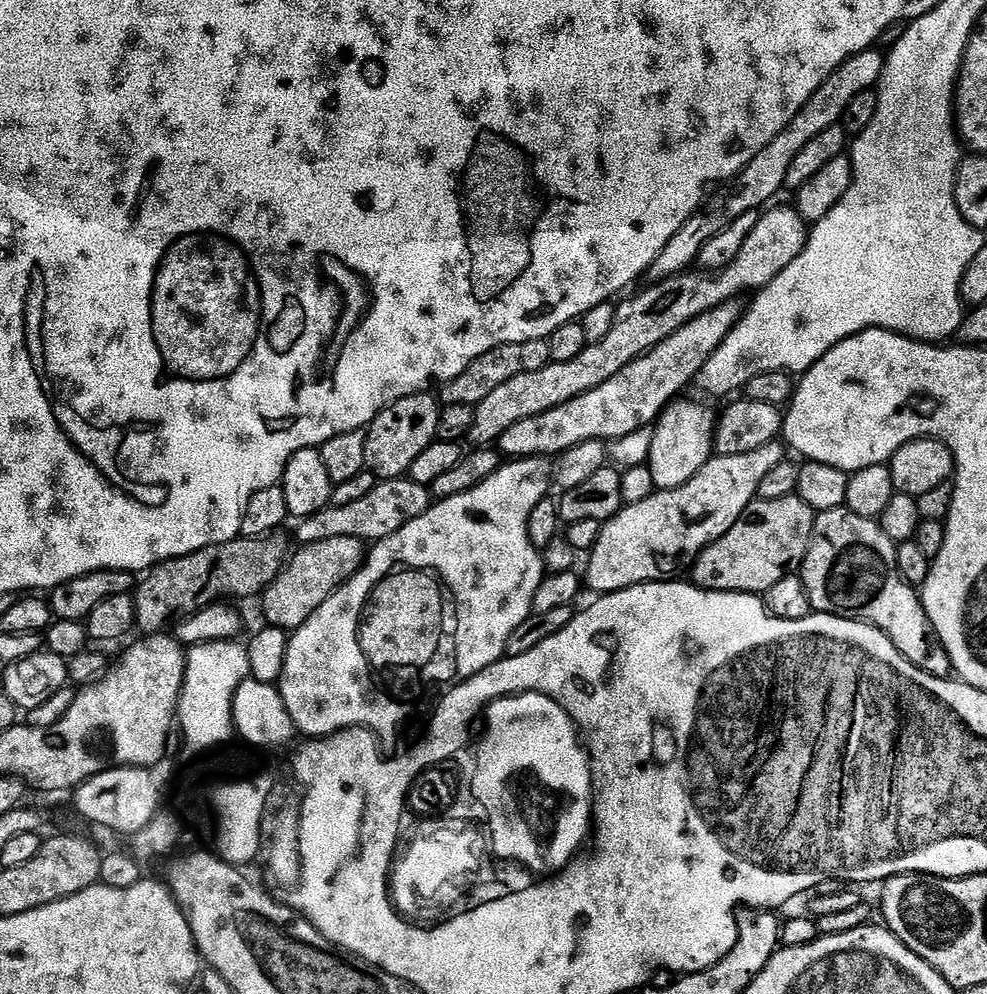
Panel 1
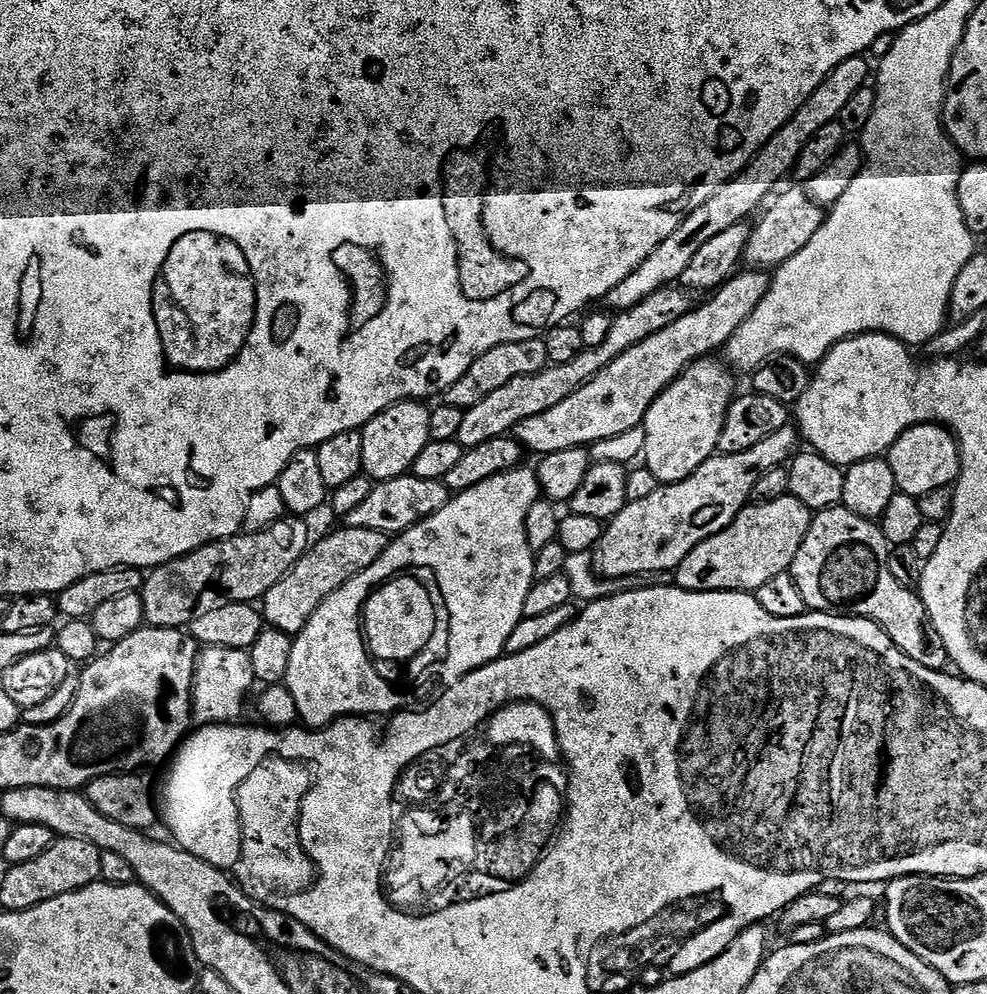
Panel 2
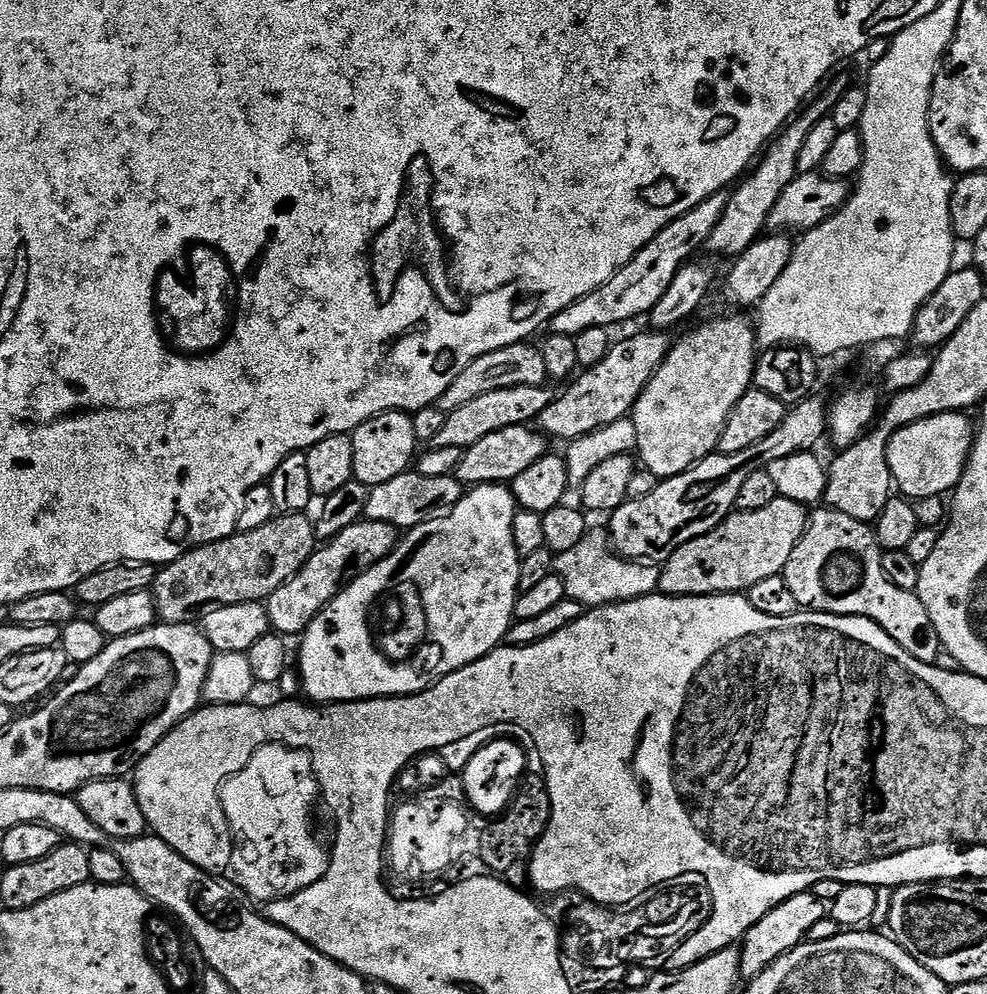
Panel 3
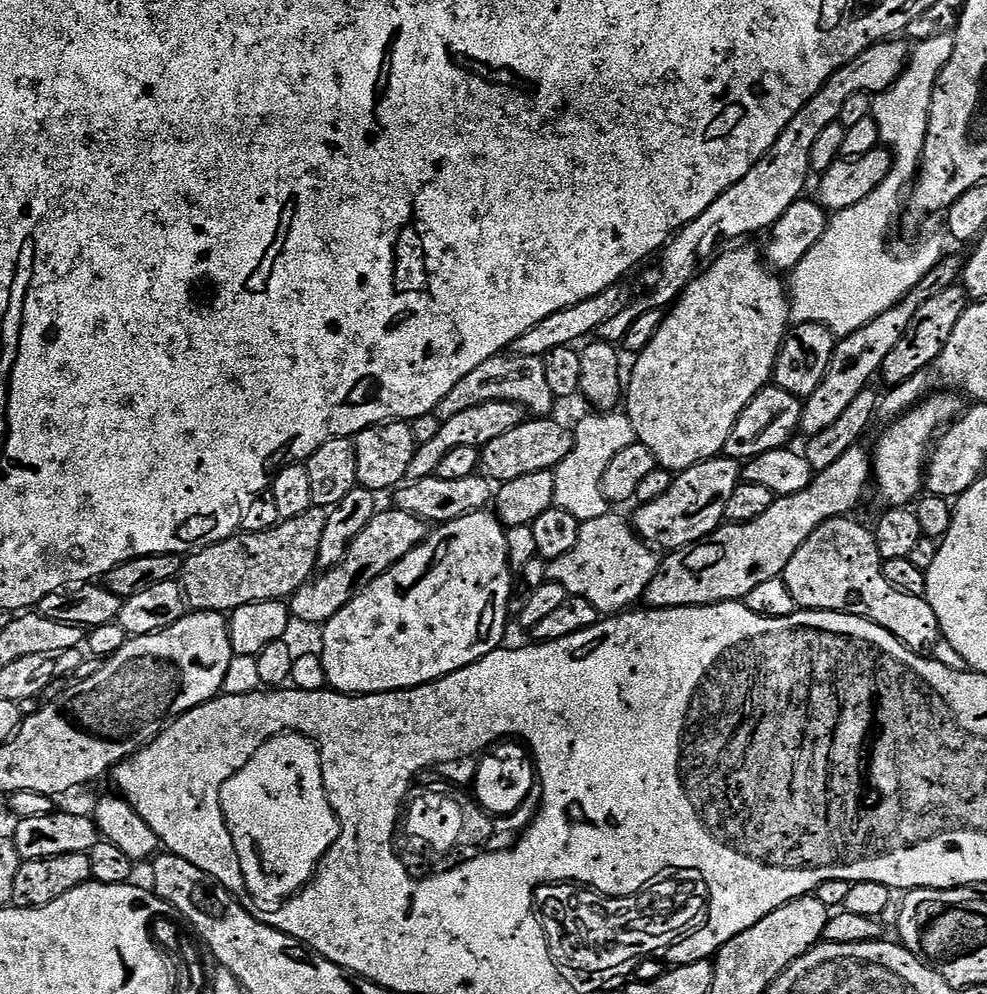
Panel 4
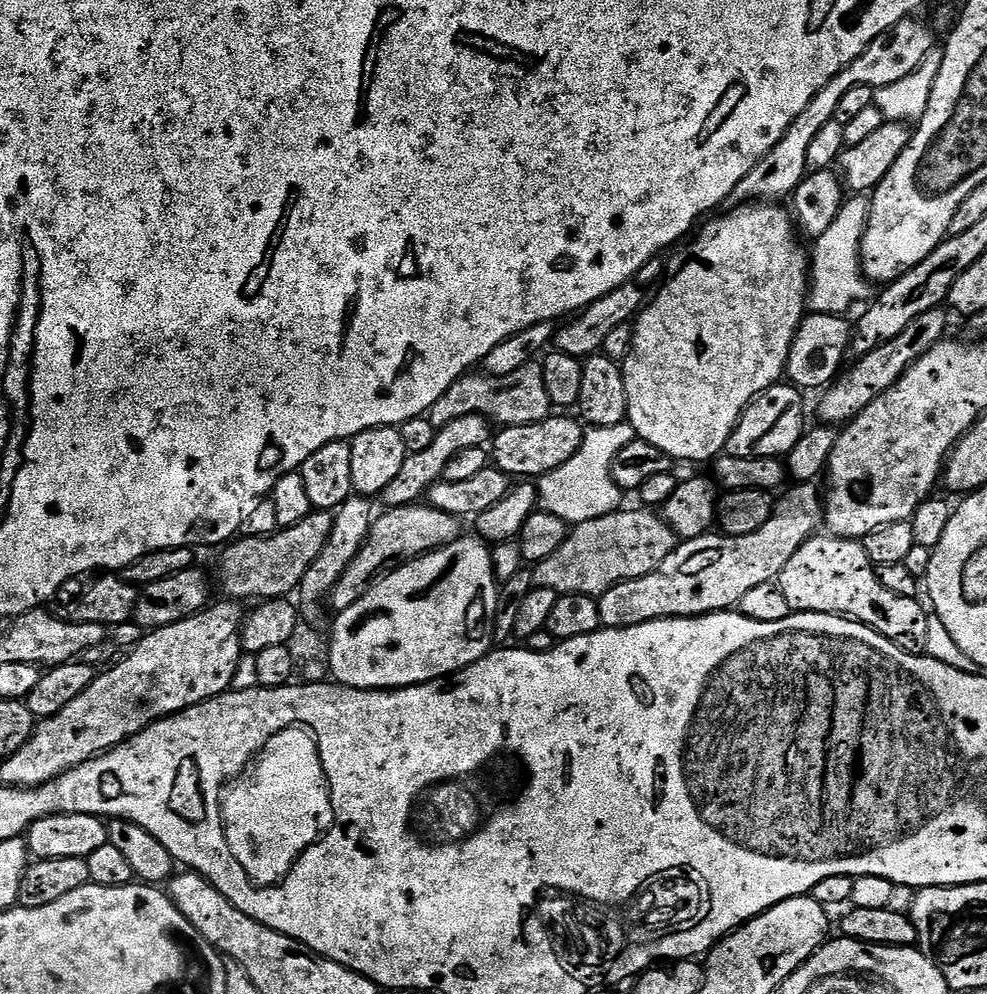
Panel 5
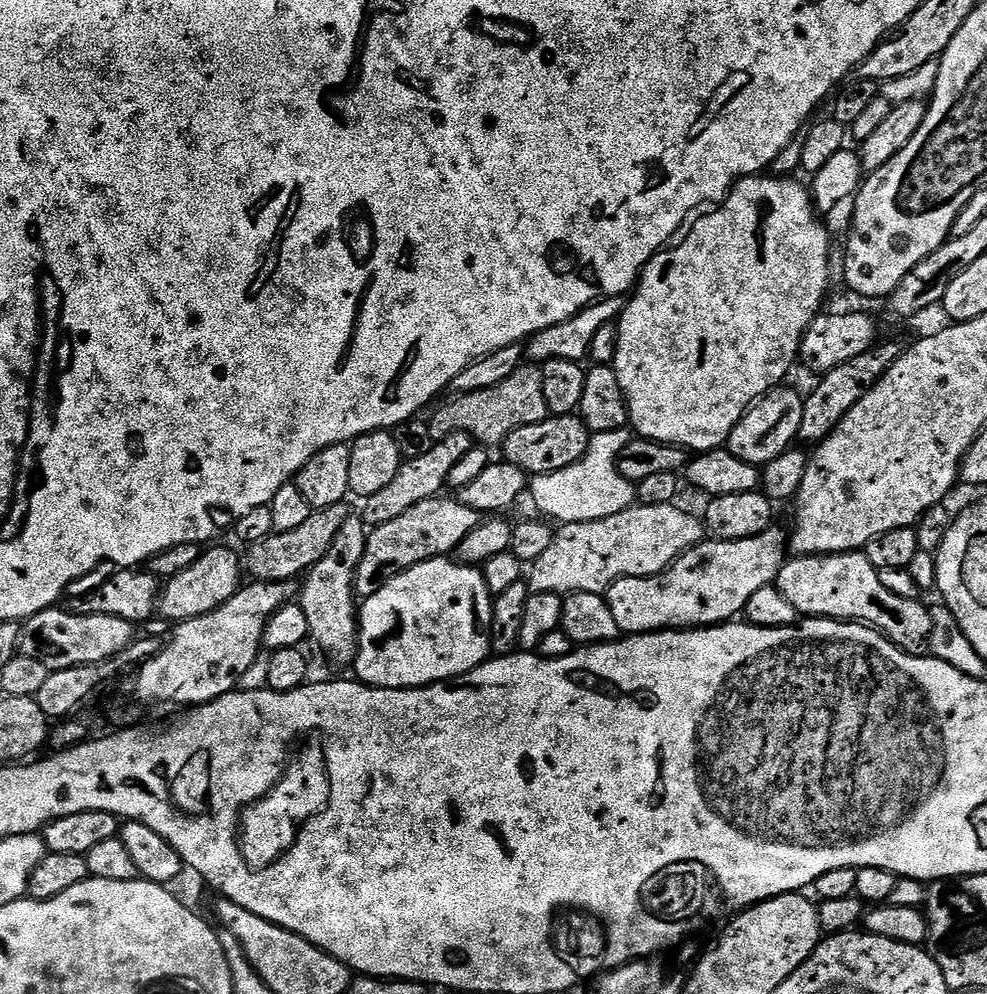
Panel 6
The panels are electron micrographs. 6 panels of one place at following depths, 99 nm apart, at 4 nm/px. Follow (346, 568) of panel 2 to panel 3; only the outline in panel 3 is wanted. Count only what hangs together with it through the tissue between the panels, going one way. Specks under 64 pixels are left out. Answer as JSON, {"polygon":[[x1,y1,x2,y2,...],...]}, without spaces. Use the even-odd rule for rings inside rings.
{"polygon":[[361,518,356,523,346,526,346,530,342,530,342,534,338,534,333,540,327,541,323,546,317,547,316,551,312,553,312,557,306,562,306,566,302,566,302,570,298,570,298,574,294,574,294,578,290,578,285,584,278,586,278,590,274,590,274,594,268,596,266,607,272,628,285,638,291,638,291,636,299,637,308,629,314,617,347,584,354,583,363,572,370,570,378,562,382,562,387,558,396,549,397,543,398,529,392,524]]}

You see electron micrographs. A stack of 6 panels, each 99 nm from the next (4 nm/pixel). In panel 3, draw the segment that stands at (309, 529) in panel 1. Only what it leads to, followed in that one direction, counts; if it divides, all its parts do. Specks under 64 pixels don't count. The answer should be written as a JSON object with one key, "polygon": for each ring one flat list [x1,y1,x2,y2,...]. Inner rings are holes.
{"polygon":[[409,470,382,482,382,486,371,489,368,493,363,519,392,524,398,530,411,530,443,516,464,497,466,488,455,475,442,478,426,478,419,470]]}

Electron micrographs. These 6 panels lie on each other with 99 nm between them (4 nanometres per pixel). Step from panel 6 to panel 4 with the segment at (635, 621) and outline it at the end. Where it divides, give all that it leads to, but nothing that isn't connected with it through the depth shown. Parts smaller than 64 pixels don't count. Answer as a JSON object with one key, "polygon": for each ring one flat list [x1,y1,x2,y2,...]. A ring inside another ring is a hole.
{"polygon":[[864,446,846,450,834,466,826,466,826,470,815,473,806,486,806,490,798,490,798,494,778,496,770,510,762,514,762,518,754,518,745,524,725,523,696,544,687,544,684,548,669,551,661,559,660,569,654,574,650,586,646,586,642,597,643,603,649,608,696,608,700,604,726,604,740,602,754,586,761,582,770,582,775,576,783,577,790,558,814,534,814,530,826,520,834,516,848,516,864,500,864,491,870,488,874,476,874,460]]}

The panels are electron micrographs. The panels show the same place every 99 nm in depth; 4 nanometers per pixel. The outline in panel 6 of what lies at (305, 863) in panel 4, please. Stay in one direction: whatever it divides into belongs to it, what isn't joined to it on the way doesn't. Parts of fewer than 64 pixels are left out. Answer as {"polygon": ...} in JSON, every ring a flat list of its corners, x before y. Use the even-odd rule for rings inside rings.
{"polygon":[[316,745,297,755,295,753,279,783,262,800,249,805,242,814,239,842,244,860,254,870,275,864,292,848,301,828,328,807,331,793,323,749]]}

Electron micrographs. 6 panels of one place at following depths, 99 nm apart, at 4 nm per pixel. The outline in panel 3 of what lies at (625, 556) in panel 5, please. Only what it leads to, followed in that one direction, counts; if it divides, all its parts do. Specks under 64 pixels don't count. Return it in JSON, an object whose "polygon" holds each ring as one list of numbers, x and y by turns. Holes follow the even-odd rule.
{"polygon":[[593,527,578,542,578,546,565,552,557,552,554,556,554,574,562,582,565,597,569,600,577,600,585,606,599,606,601,604,620,604,623,600,637,600,643,596,651,596,660,586,660,568,652,562,639,560,626,560,615,548,611,539,603,527]]}

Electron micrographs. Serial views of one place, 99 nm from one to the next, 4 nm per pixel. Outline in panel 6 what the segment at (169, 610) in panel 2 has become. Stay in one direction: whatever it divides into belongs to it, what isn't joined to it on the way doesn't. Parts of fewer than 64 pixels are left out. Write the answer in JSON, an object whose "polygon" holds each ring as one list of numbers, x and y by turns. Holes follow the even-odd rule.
{"polygon":[[347,503,335,504,329,508,321,508,313,511,310,518,306,518,306,522,302,522,302,526,298,526,298,530,290,530,289,532,273,532,271,536,267,536,262,542,251,545,246,552,246,572,248,572,253,581,263,582,266,584,281,584,283,580,296,580,303,577,310,569,312,569,319,560,324,557,326,550,330,550,330,546,338,534,342,530,342,524,346,522,350,515,350,509]]}

